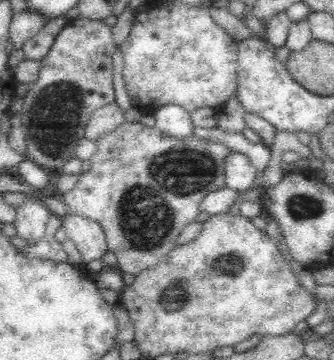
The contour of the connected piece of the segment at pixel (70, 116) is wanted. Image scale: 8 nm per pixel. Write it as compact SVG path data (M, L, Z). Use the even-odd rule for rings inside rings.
M78 16L75 19L72 19L66 26L57 34L57 37L54 40L53 45L51 46L47 56L42 58L40 61L40 73L38 80L35 80L29 86L29 92L23 98L23 112L22 112L22 126L23 131L26 134L26 143L27 143L27 158L45 169L57 173L60 166L66 161L75 157L75 148L79 144L79 140L85 138L85 127L91 118L91 114L97 111L107 104L115 103L115 92L113 85L113 65L111 61L111 56L113 56L114 49L116 48L113 40L113 31L112 27L108 26L106 23L97 20L87 20Z

